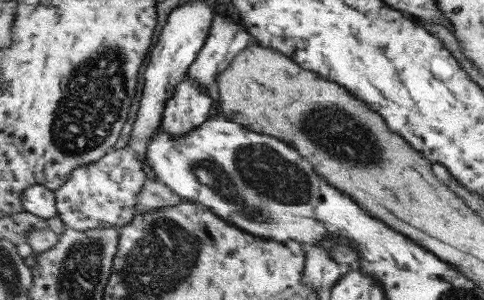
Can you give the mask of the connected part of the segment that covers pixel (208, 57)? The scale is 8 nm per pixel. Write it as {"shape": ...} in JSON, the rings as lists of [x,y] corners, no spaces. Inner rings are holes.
{"shape":[[[218,16],[216,26],[212,26],[212,38],[200,50],[199,56],[188,70],[188,77],[198,81],[208,92],[216,94],[216,84],[220,72],[224,72],[234,56],[248,48],[252,34],[243,22],[238,24],[228,16]]]}

